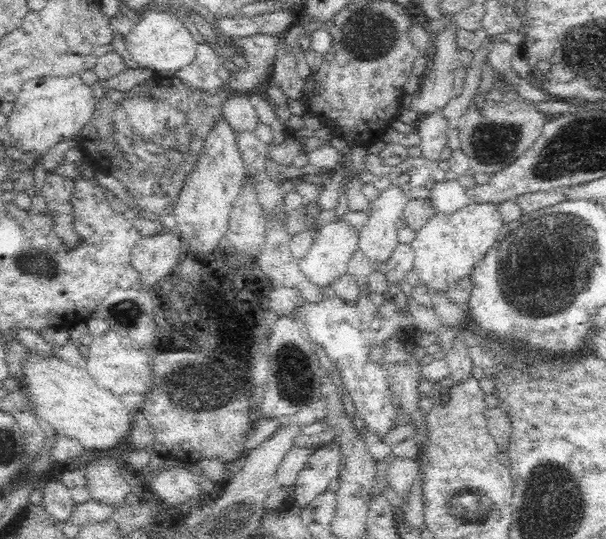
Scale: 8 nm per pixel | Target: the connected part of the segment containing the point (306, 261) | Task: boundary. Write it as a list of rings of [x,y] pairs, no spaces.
[[[345,217],[340,220],[334,219],[321,226],[316,231],[312,246],[298,262],[306,277],[321,288],[330,287],[338,277],[345,275],[348,272],[348,259],[359,250],[360,231],[351,227],[344,219]]]

